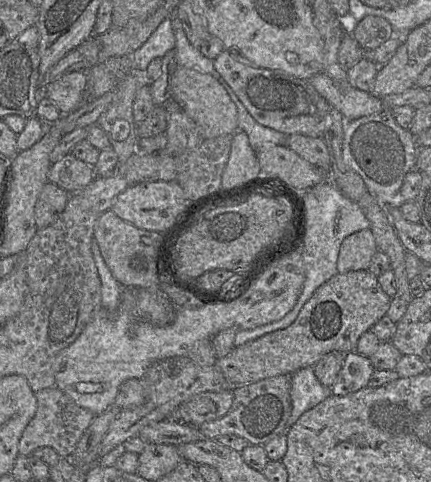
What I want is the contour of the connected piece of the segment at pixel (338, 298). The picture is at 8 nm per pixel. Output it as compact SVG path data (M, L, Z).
M368 269L338 273L313 293L289 327L234 347L227 356L216 360L215 367L233 386L292 375L300 369L313 367L330 352L355 351L361 335L387 315L391 301L392 297L384 292L378 277Z

